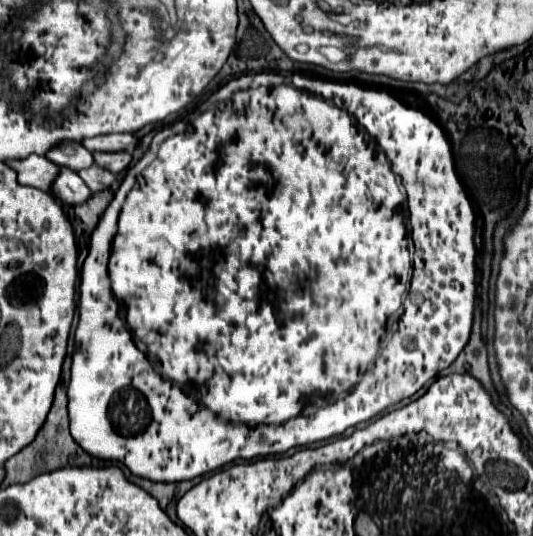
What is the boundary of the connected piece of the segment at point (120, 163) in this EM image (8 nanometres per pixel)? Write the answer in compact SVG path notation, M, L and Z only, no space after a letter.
M95 151L93 159L95 159L95 163L99 167L103 167L103 169L115 173L115 175L125 171L129 167L129 163L131 163L131 155L127 151L113 151L113 153L99 153L99 151Z

